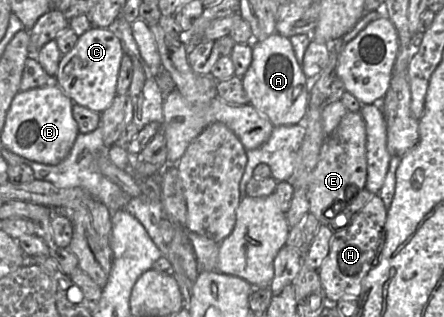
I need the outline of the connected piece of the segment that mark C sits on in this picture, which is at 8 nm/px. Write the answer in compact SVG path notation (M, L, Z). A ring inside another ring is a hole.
M92 26L78 37L75 46L61 56L56 84L74 104L102 113L117 95L117 81L124 51L120 39L111 28Z

